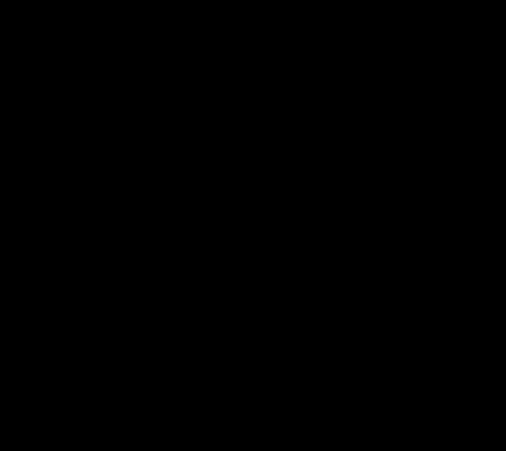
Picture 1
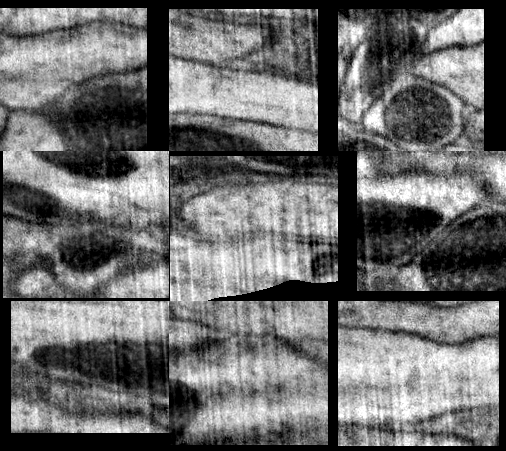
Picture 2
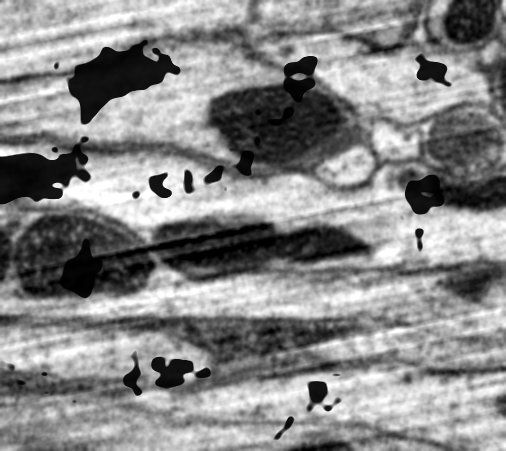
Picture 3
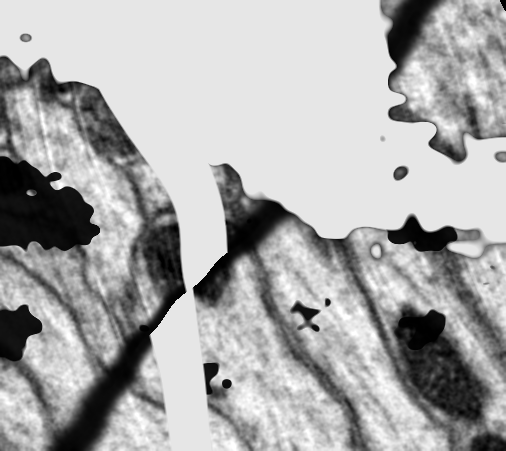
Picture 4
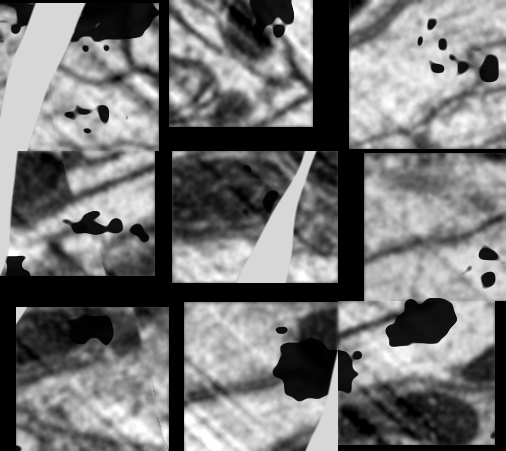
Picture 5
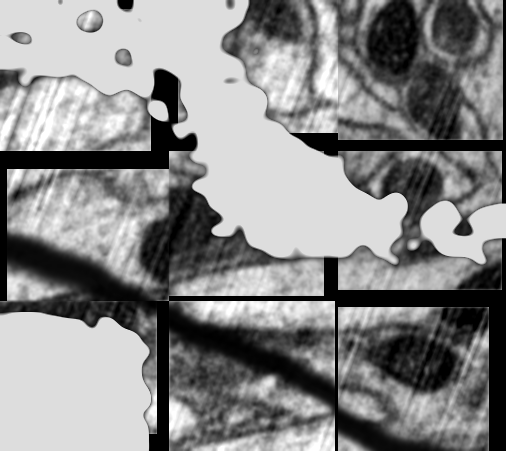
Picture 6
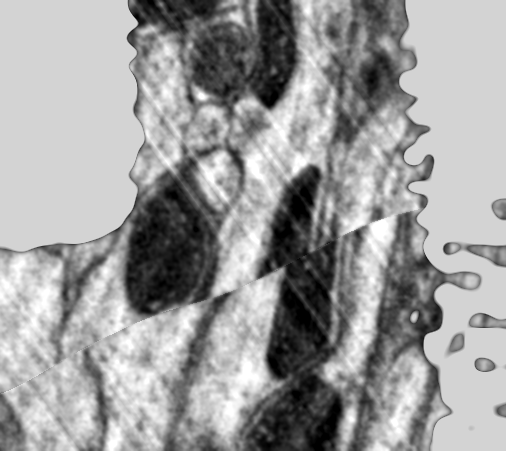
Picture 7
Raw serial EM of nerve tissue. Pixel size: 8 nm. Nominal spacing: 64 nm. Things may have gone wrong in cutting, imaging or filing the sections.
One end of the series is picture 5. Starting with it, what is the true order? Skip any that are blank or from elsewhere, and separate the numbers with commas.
5, 6, 2, 7, 3, 4

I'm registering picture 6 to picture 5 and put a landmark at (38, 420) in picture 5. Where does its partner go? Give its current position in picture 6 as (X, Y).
(190, 388)

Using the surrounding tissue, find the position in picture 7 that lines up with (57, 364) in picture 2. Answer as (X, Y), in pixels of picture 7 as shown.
(304, 199)

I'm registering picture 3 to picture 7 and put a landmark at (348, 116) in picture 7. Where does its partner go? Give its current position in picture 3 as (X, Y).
(433, 275)

